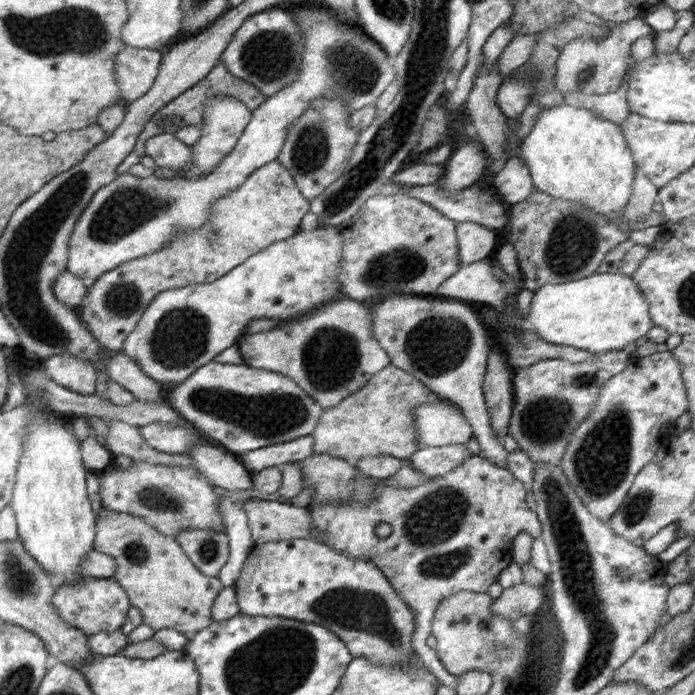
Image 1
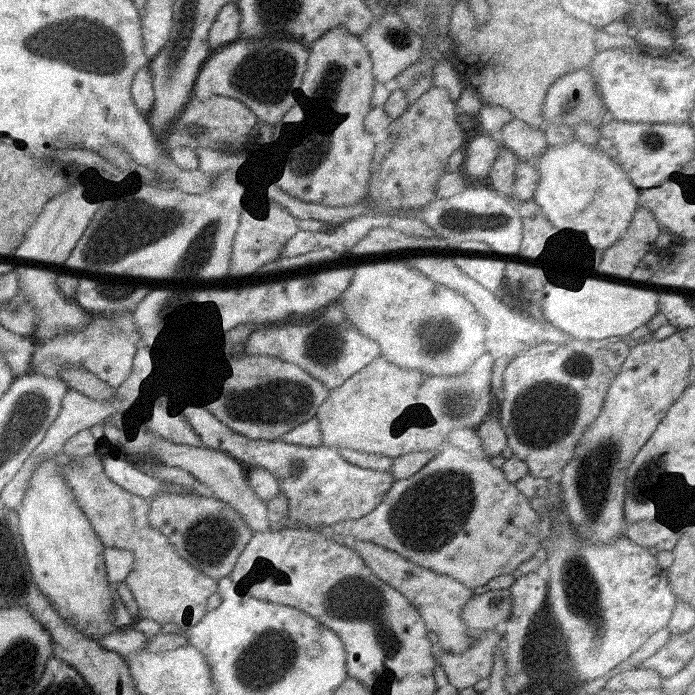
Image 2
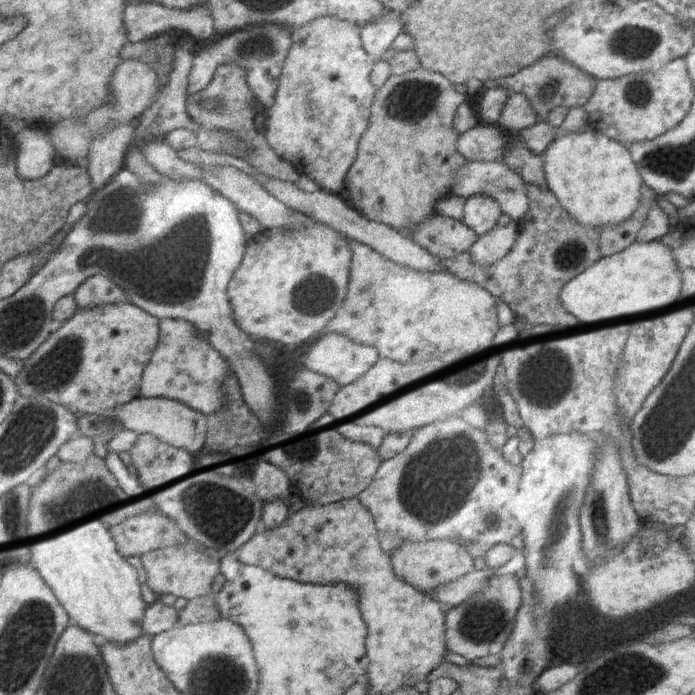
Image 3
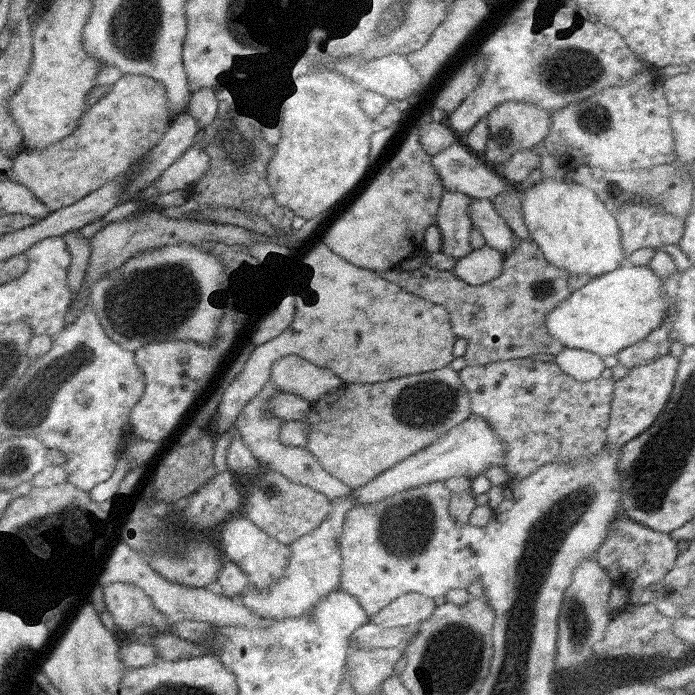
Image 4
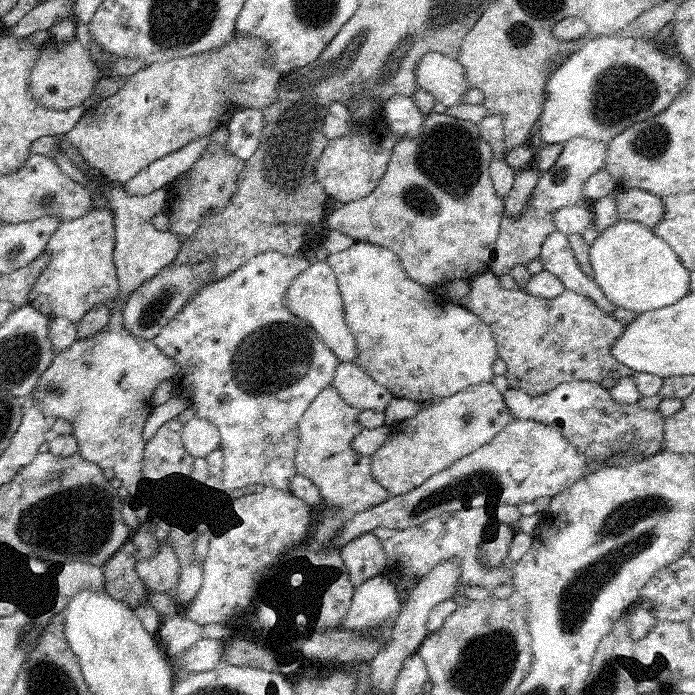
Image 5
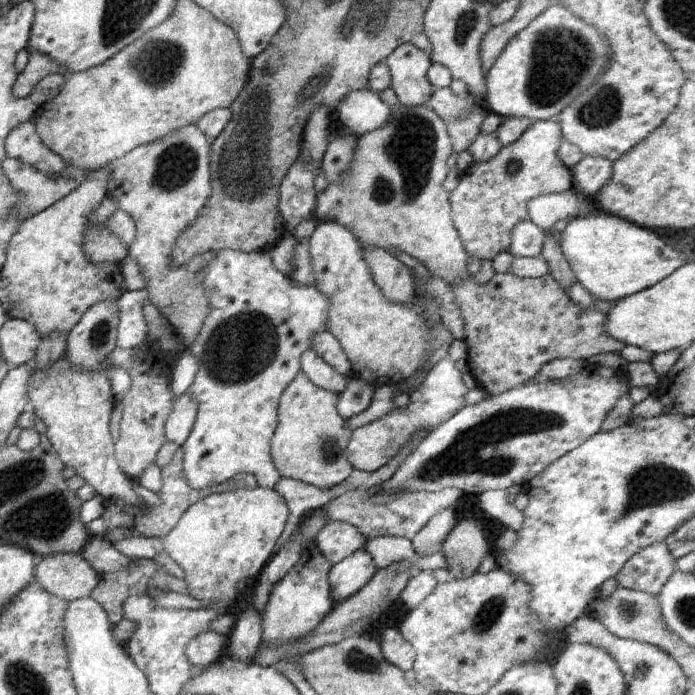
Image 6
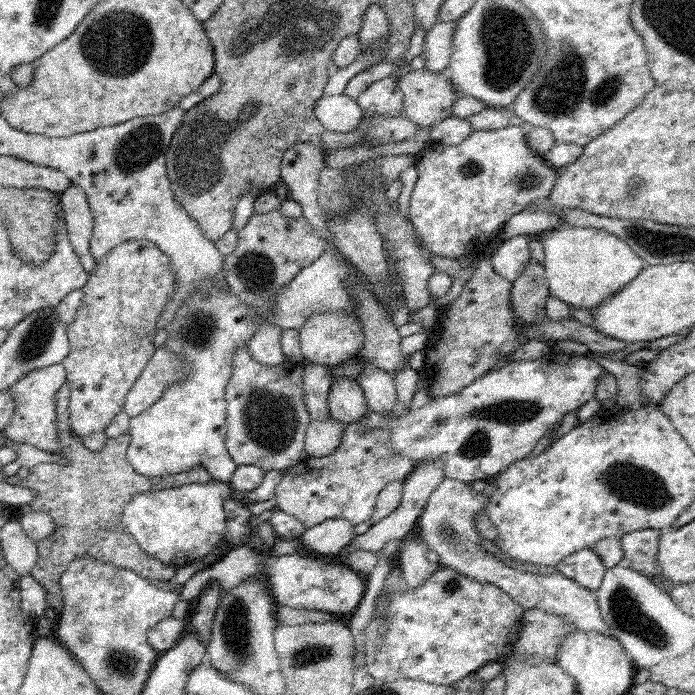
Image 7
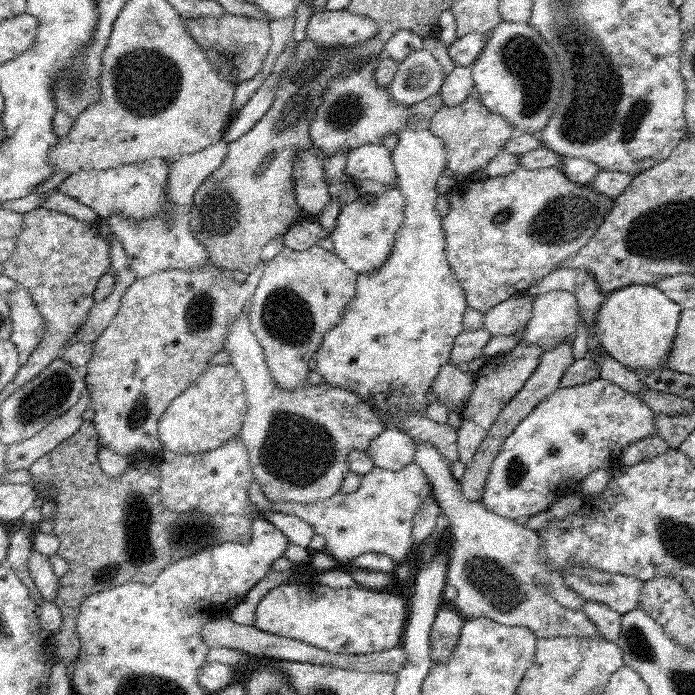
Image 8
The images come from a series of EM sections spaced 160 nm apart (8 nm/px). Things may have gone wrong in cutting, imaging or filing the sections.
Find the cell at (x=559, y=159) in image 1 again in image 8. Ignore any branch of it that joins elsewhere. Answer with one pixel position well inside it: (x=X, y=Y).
(x=636, y=326)

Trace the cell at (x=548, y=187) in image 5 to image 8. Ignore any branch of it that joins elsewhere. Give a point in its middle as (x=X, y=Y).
(x=502, y=234)

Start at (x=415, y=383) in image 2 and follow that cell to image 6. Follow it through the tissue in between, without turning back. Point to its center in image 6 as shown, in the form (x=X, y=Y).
(x=373, y=446)

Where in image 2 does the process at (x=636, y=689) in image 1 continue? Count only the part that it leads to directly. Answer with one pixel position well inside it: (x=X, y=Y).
(x=638, y=679)

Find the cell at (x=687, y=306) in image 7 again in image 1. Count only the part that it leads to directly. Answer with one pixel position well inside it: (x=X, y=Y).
(x=603, y=313)

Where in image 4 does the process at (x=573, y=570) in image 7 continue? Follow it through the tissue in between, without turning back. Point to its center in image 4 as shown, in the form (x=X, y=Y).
(x=636, y=558)

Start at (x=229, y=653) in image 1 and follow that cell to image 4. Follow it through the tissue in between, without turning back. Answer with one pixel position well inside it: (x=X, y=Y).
(x=287, y=672)

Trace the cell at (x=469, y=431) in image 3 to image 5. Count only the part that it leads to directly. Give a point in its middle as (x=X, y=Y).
(x=411, y=553)

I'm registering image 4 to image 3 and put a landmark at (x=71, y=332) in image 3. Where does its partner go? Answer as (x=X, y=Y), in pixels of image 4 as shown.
(x=58, y=362)

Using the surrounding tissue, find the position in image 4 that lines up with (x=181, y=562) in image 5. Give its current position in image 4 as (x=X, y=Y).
(x=131, y=559)

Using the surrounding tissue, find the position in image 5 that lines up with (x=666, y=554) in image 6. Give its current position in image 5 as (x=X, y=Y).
(x=687, y=583)

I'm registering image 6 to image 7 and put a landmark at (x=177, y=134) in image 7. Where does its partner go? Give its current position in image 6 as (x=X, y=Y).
(x=213, y=152)

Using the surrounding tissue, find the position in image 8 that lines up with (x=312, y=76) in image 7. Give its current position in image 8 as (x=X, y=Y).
(x=345, y=114)

